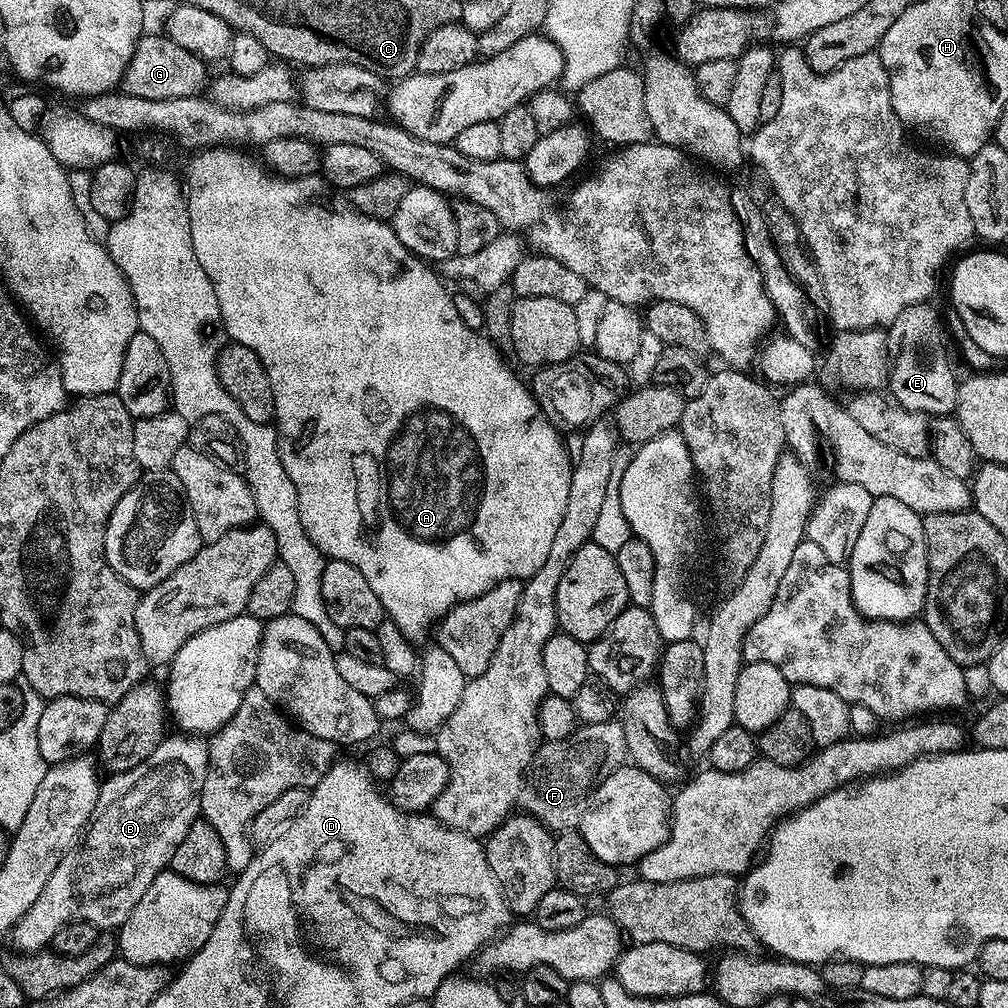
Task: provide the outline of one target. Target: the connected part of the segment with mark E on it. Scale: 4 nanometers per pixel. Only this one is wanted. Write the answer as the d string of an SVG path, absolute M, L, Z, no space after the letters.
M931 303L906 306L902 314L887 329L890 360L890 396L893 401L906 406L911 412L922 412L929 417L955 413L958 376L952 373L948 361L946 328Z

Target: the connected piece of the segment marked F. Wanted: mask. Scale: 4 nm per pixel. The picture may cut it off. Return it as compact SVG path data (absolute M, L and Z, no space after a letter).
M617 719L579 725L561 741L544 740L532 755L522 789L523 811L559 834L579 829L580 819L596 788L627 759L625 728Z

